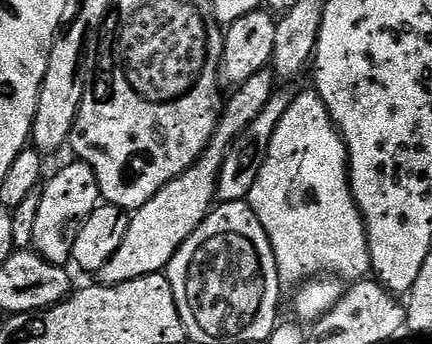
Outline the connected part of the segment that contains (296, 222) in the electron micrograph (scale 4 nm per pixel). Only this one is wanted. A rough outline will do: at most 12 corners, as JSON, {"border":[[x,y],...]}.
{"border":[[317,93],[247,201],[282,287],[370,273],[349,153]]}

